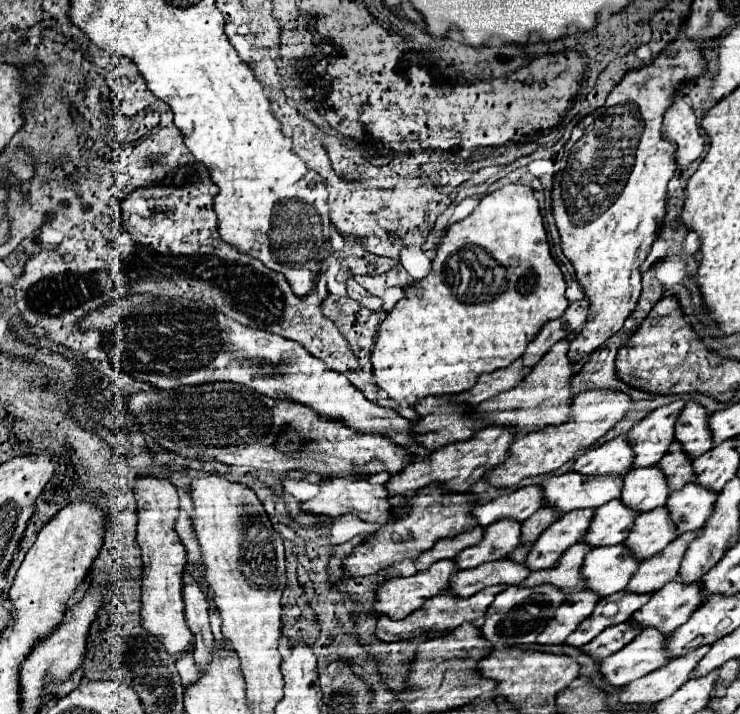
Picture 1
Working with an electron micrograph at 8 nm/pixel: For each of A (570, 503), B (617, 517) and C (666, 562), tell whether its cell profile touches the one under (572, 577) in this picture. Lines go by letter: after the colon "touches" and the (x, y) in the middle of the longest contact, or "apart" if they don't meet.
A: apart
B: touches (588, 543)
C: apart

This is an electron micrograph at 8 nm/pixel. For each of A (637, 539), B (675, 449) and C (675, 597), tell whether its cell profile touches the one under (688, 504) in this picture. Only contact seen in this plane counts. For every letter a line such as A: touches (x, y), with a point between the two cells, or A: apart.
A: touches (672, 518)
B: touches (683, 486)
C: apart

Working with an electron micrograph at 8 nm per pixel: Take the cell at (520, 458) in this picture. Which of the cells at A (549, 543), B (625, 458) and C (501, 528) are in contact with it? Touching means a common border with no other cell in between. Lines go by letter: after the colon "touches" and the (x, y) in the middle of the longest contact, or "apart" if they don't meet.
A: apart
B: touches (581, 454)
C: apart

